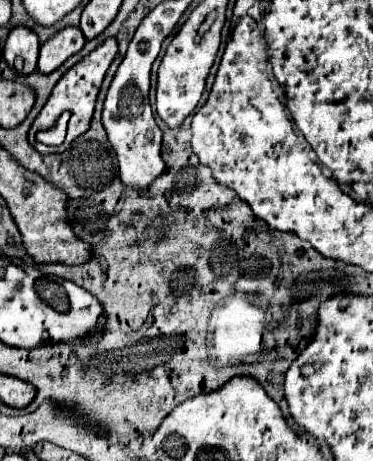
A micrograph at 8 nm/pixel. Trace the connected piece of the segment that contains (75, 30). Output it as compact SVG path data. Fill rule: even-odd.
M65 27L53 37L49 37L39 51L39 71L41 73L51 73L55 71L61 63L65 63L71 55L75 55L83 45L85 45L83 31L79 27Z

